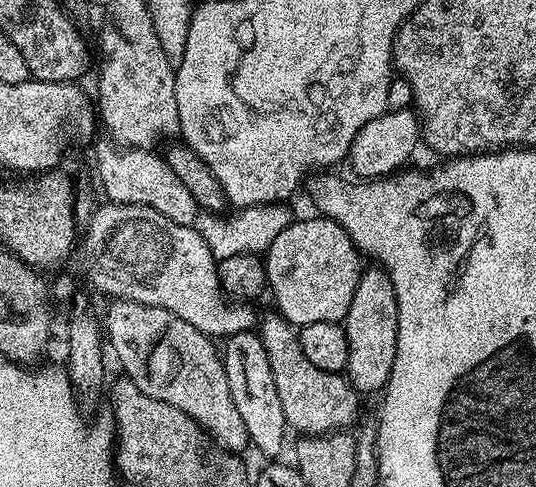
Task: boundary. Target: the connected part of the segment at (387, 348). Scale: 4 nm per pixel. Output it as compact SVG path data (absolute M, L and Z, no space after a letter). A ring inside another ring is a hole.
M380 267L366 268L361 274L359 283L355 287L355 295L351 295L351 307L347 311L343 322L345 338L347 339L347 355L345 356L344 376L358 394L373 393L384 390L389 382L391 367L395 357L395 343L397 342L397 300L391 287L391 279Z

